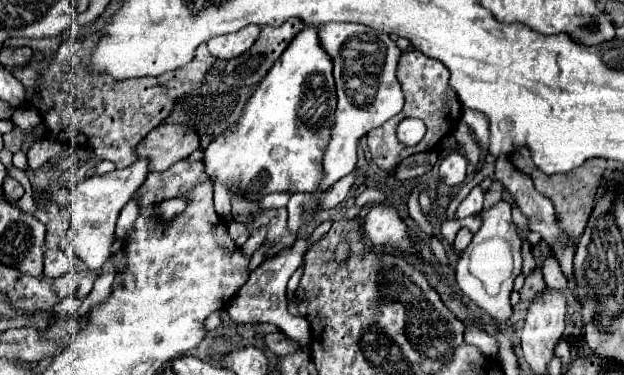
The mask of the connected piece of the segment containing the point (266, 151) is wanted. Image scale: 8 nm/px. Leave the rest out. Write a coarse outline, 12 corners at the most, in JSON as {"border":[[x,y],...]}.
{"border":[[306,26],[204,174],[260,202],[316,192],[332,136],[332,62]]}

